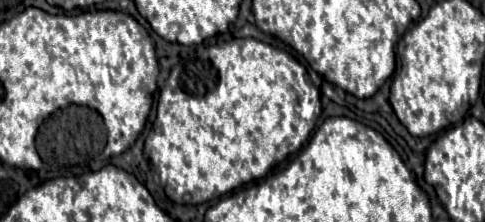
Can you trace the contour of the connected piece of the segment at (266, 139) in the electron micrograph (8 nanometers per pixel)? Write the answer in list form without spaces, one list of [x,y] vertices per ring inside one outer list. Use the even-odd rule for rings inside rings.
[[[255,38],[183,46],[181,62],[171,70],[171,76],[159,94],[155,132],[151,130],[145,140],[145,152],[161,178],[167,198],[177,204],[203,204],[251,180],[263,178],[273,166],[295,154],[309,140],[322,112],[320,88],[323,78],[319,74],[315,77],[314,71],[287,52]]]

